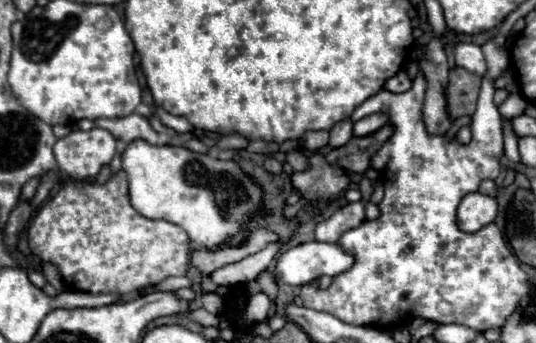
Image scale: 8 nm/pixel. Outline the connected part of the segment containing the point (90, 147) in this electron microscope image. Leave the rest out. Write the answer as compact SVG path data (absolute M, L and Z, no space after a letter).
M104 128L74 130L54 146L58 170L74 178L94 178L116 154L116 138Z

